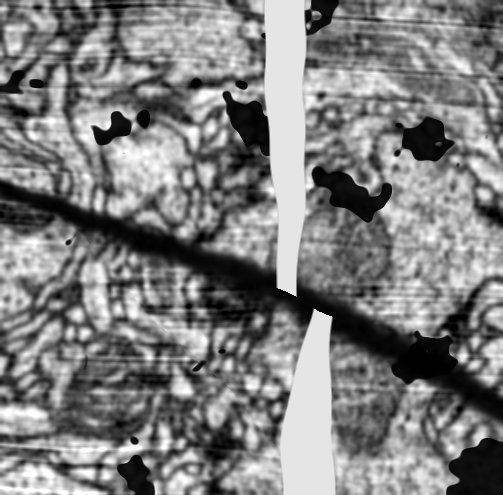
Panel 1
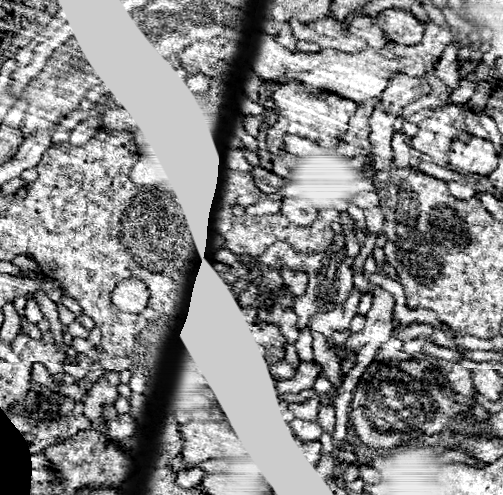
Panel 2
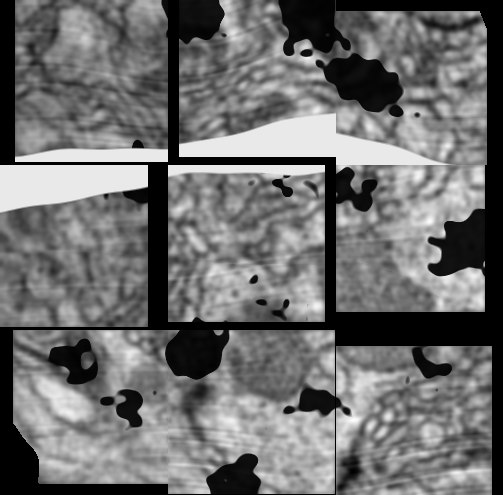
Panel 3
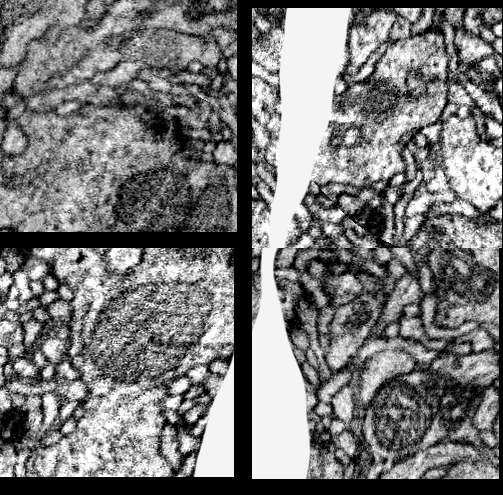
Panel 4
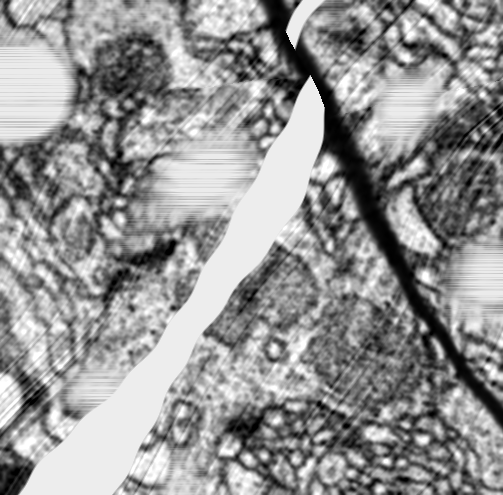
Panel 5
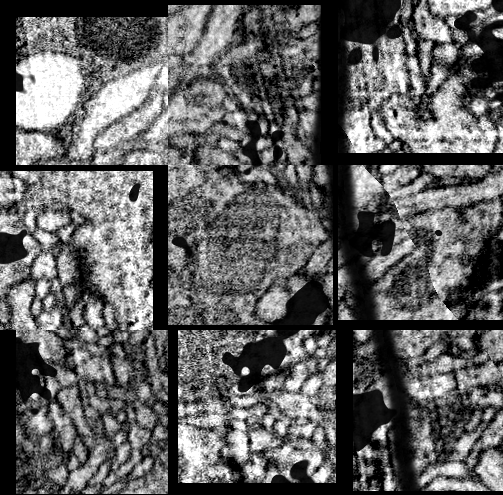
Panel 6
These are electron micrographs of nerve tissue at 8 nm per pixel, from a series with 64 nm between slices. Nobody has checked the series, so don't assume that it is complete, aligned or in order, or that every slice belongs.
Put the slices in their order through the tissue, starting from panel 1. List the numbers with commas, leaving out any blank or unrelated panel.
1, 2, 3, 4, 5, 6

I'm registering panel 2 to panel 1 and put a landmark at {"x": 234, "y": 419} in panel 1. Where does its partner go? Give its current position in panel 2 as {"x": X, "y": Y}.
{"x": 217, "y": 450}

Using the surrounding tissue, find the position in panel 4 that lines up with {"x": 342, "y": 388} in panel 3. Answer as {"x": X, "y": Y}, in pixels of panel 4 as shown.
{"x": 103, "y": 272}

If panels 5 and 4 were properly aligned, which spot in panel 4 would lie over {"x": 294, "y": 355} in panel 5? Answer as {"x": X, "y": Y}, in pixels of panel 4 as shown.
{"x": 128, "y": 272}

